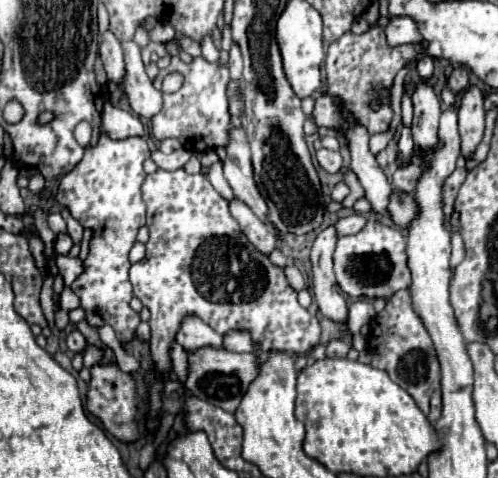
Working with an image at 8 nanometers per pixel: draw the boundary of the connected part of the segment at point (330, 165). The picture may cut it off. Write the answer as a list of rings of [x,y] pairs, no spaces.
[[[320,148],[320,150],[316,152],[316,160],[318,160],[318,164],[320,164],[326,172],[330,172],[330,174],[336,174],[336,172],[342,168],[342,156],[340,156],[340,152],[332,152],[332,150]]]

